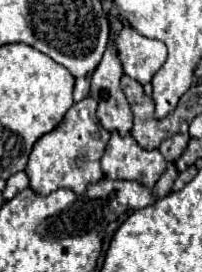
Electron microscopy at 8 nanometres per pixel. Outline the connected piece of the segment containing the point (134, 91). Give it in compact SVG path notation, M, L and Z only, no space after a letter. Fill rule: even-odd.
M124 76L122 90L124 90L128 104L132 108L132 114L134 114L132 136L142 148L146 148L146 150L158 148L164 138L174 135L170 132L170 128L172 128L170 114L162 120L154 118L154 100L144 94L142 84Z

